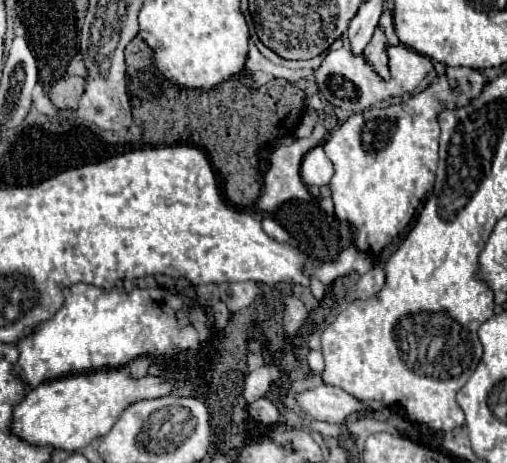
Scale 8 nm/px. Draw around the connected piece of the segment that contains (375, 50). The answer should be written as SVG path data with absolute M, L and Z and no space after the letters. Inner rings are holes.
M376 27L372 39L368 41L366 49L364 49L364 57L368 61L368 65L374 69L374 73L378 73L378 77L382 77L384 81L390 79L390 73L388 73L388 57L386 57L386 49L390 47L390 41L386 37L386 33Z

